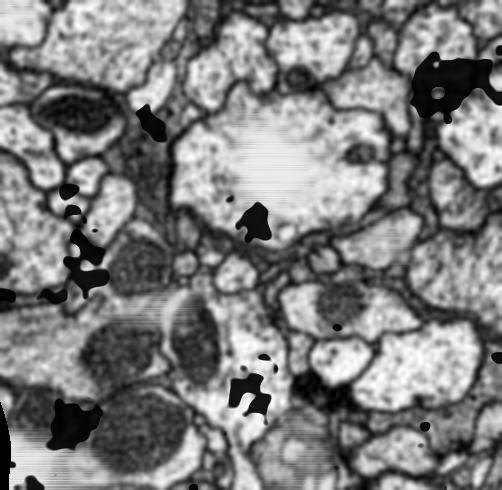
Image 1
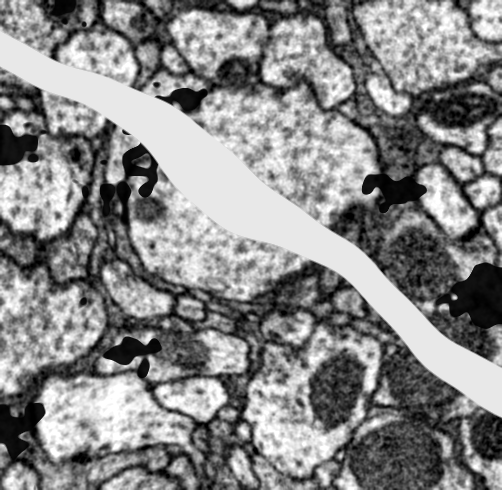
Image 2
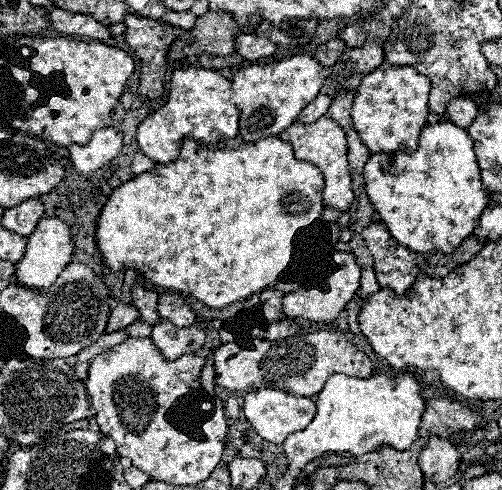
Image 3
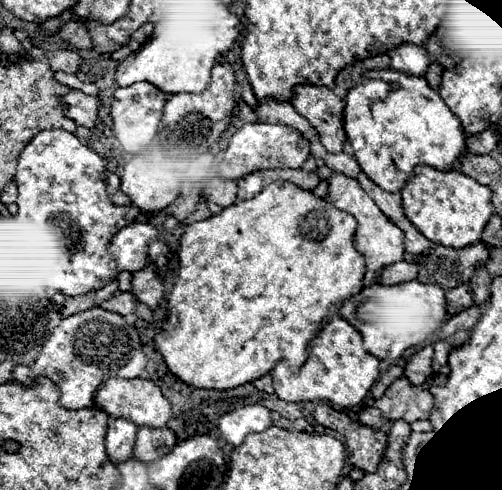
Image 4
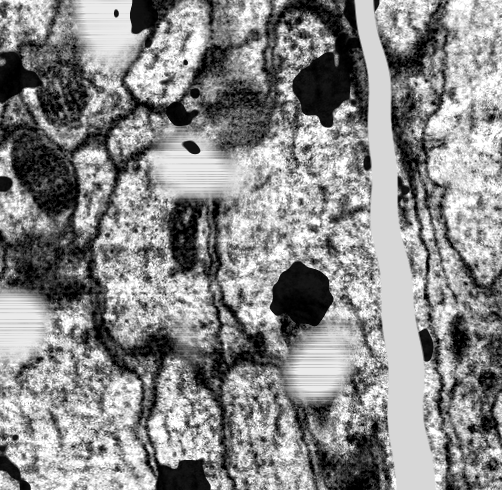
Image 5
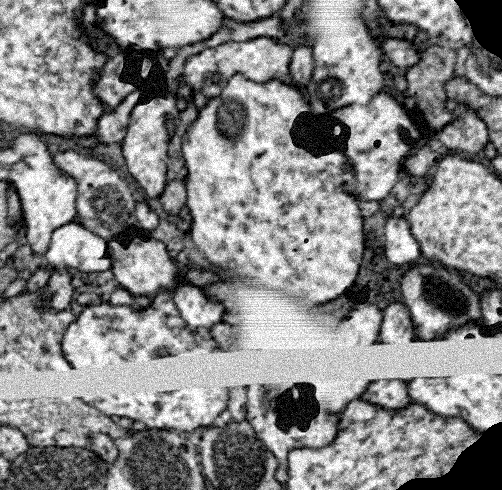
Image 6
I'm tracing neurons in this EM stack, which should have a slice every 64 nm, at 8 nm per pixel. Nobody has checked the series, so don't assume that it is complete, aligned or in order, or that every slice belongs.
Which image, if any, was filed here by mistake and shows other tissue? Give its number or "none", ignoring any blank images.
5

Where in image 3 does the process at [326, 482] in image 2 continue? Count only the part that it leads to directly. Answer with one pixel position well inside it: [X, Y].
[134, 479]

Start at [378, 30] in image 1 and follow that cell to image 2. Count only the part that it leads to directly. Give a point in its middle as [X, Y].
[148, 53]

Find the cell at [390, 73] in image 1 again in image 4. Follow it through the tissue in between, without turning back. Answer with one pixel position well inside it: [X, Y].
[380, 242]

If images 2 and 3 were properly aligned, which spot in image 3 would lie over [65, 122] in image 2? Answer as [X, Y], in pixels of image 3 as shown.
[402, 133]

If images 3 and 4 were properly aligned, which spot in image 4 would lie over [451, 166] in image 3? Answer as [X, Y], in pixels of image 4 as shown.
[430, 127]

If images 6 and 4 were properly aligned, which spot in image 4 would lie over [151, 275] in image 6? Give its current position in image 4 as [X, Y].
[140, 198]

